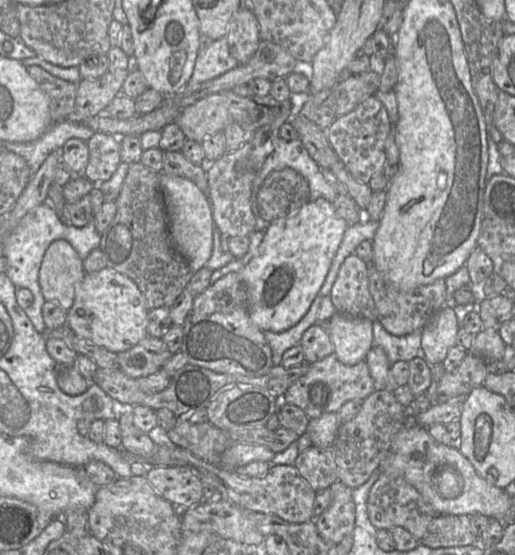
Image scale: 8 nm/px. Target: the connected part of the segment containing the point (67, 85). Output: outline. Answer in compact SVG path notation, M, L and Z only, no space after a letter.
M37 65L25 67L48 96L53 121L64 121L71 116L75 111L77 84L55 77Z

